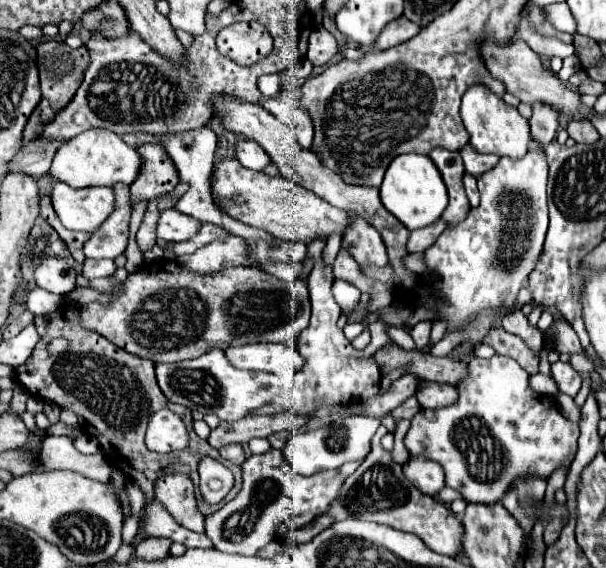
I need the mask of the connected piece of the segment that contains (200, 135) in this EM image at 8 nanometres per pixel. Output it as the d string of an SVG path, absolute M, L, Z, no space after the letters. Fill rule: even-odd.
M203 126L201 130L195 130L195 132L185 132L185 134L167 134L167 136L159 136L165 140L165 150L173 156L173 162L177 166L177 172L179 172L179 178L181 182L189 182L189 190L187 194L177 202L177 210L187 214L187 216L193 216L197 218L199 222L209 222L209 224L215 224L235 236L243 236L245 240L265 240L265 242L275 242L275 238L263 230L257 230L257 228L251 228L227 214L223 214L215 204L213 204L213 196L211 196L211 182L209 182L209 176L211 176L211 170L213 170L213 160L215 160L215 148L217 148L217 136L211 132L209 126Z

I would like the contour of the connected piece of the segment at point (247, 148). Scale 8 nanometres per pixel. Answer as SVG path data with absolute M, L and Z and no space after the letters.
M253 140L235 142L235 158L251 170L263 170L267 164L271 164L265 150L261 150L261 146Z

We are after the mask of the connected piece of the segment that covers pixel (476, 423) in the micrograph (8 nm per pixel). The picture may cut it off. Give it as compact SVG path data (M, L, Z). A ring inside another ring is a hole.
M493 356L489 360L473 360L469 362L469 374L467 374L467 380L465 380L465 408L439 408L439 410L421 410L415 414L415 418L411 420L411 428L405 436L405 448L409 450L411 456L423 456L427 460L433 460L437 464L443 466L445 470L445 482L449 488L455 488L459 490L469 502L481 502L481 504L497 504L503 500L503 496L507 494L507 490L513 486L513 482L521 480L521 478L527 478L527 476L537 476L537 478L543 478L543 480L549 480L549 476L565 466L569 468L573 458L575 458L575 452L577 452L577 438L579 438L579 424L567 420L557 404L553 400L549 400L547 396L543 394L537 394L531 386L529 386L529 374L513 360L513 358L507 358L507 356Z

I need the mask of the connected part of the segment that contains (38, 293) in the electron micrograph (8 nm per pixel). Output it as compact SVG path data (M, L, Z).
M33 288L29 292L29 298L27 298L27 310L33 312L35 316L55 312L61 304L63 304L63 298L61 296L55 296L55 294L45 292L41 288Z

